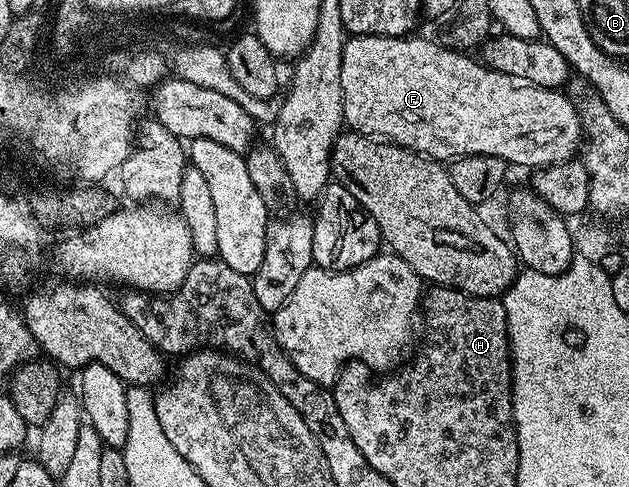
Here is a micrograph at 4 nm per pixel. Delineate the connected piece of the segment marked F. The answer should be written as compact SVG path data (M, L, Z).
M418 34L411 35L409 38L406 36L350 36L346 41L344 50L342 51L342 65L340 66L340 90L344 90L344 124L347 129L355 132L360 132L364 136L371 138L381 138L389 143L398 144L401 148L411 148L413 152L420 152L423 156L429 156L430 159L439 162L453 162L459 160L461 156L495 156L501 160L505 160L507 165L514 166L519 164L522 168L530 168L529 170L537 170L540 168L546 168L552 164L563 164L565 160L575 159L579 155L580 145L583 143L584 137L582 134L582 123L580 121L580 112L568 97L565 96L565 91L556 88L541 88L535 84L527 84L525 80L513 80L508 74L500 74L494 71L493 68L486 67L485 64L479 62L477 59L469 60L471 57L465 52L456 52L452 48L446 47L445 43L439 42L438 44L434 40L421 40Z

